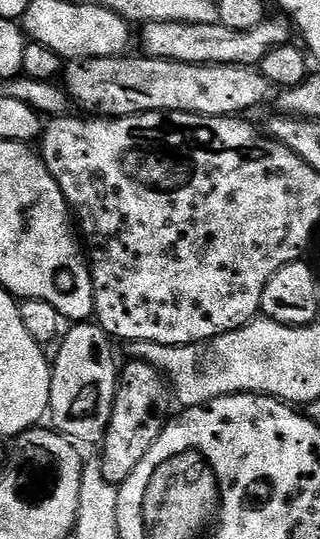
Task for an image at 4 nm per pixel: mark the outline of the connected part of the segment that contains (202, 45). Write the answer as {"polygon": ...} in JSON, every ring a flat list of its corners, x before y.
{"polygon":[[271,16,262,21,260,27,252,31,232,31,232,27,216,25,192,25,188,23,152,23,145,22,142,29,141,52,148,57,159,57,165,61,188,63,192,67,203,65,248,65,261,66,264,55,281,45,291,44,292,25,285,16]]}

